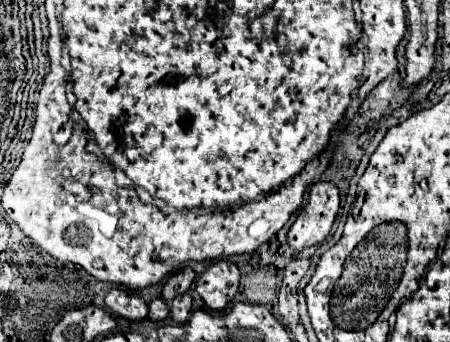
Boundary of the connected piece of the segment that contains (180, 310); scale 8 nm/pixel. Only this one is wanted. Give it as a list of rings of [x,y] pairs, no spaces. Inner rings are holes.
[[[181,294],[171,302],[171,318],[179,324],[183,324],[191,314],[191,296],[189,294]]]

